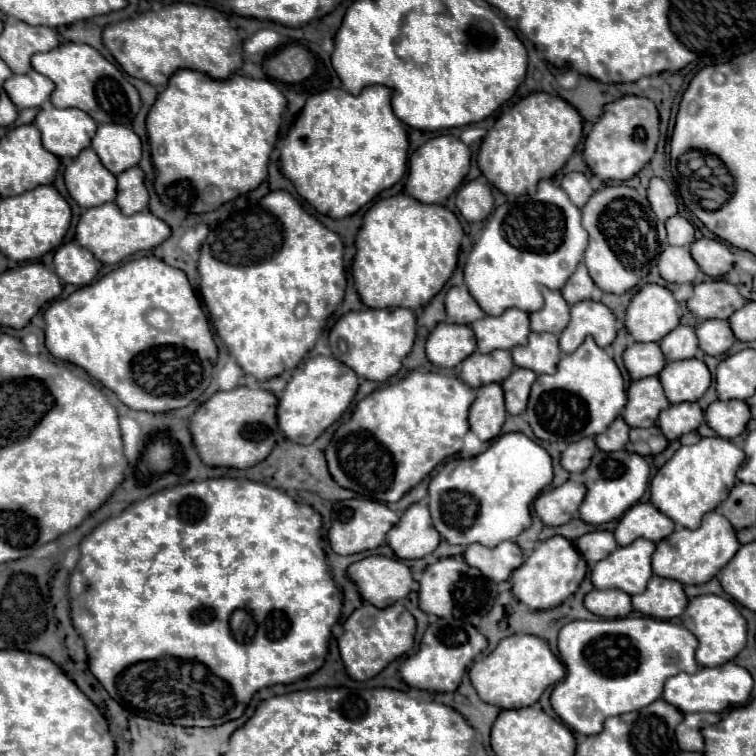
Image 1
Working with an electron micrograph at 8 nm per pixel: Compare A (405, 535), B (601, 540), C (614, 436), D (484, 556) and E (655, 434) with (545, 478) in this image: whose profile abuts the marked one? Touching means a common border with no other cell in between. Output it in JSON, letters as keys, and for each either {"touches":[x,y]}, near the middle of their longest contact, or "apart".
{"A":{"touches":[432,520]},"B":"apart","C":"apart","D":{"touches":[487,545]},"E":"apart"}

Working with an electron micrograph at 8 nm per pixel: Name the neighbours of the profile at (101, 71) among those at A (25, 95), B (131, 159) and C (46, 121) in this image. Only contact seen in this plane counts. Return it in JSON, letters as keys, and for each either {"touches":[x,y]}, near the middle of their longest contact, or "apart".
{"A":{"touches":[48,79]},"B":{"touches":[115,123]},"C":{"touches":[78,109]}}

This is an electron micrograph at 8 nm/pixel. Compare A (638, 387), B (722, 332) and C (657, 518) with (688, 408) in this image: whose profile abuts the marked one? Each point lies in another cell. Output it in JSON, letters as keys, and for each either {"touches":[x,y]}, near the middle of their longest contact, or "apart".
{"A":{"touches":[659,413]},"B":"apart","C":"apart"}

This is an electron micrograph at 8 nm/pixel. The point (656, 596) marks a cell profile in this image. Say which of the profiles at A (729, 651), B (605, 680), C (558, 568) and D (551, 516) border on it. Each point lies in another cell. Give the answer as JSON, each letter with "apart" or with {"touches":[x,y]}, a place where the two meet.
{"A":{"touches":[684,609]},"B":{"touches":[658,618]},"C":"apart","D":"apart"}

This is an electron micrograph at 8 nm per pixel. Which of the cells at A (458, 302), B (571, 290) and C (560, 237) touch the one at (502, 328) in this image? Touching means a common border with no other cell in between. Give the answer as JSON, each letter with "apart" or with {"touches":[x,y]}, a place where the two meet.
{"A":{"touches":[477,319]},"B":"apart","C":{"touches":[507,309]}}

